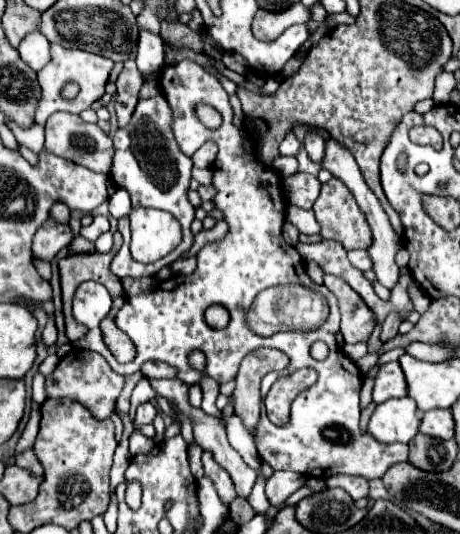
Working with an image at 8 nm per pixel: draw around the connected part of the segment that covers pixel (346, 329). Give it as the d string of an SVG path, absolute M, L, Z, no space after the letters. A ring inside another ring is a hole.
M324 275L324 285L336 295L342 325L340 331L344 335L346 343L360 343L368 341L376 327L376 315L372 309L362 301L362 297L340 277L336 275Z

